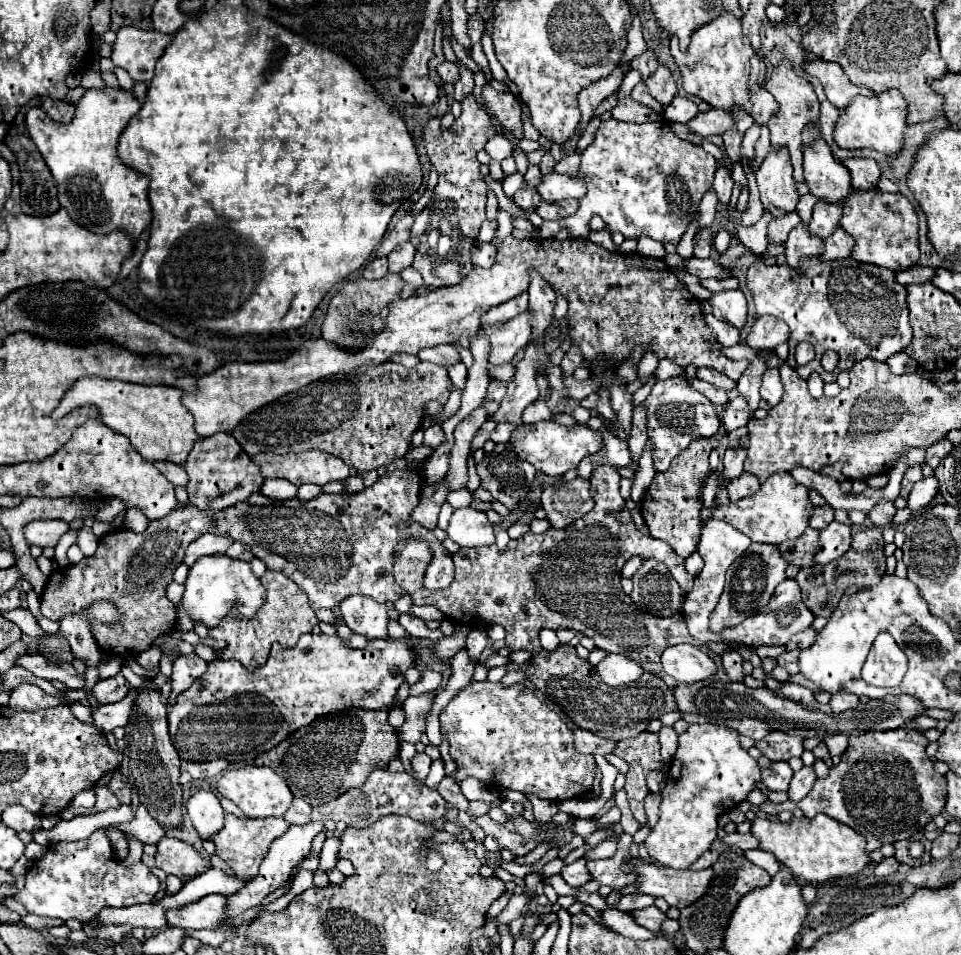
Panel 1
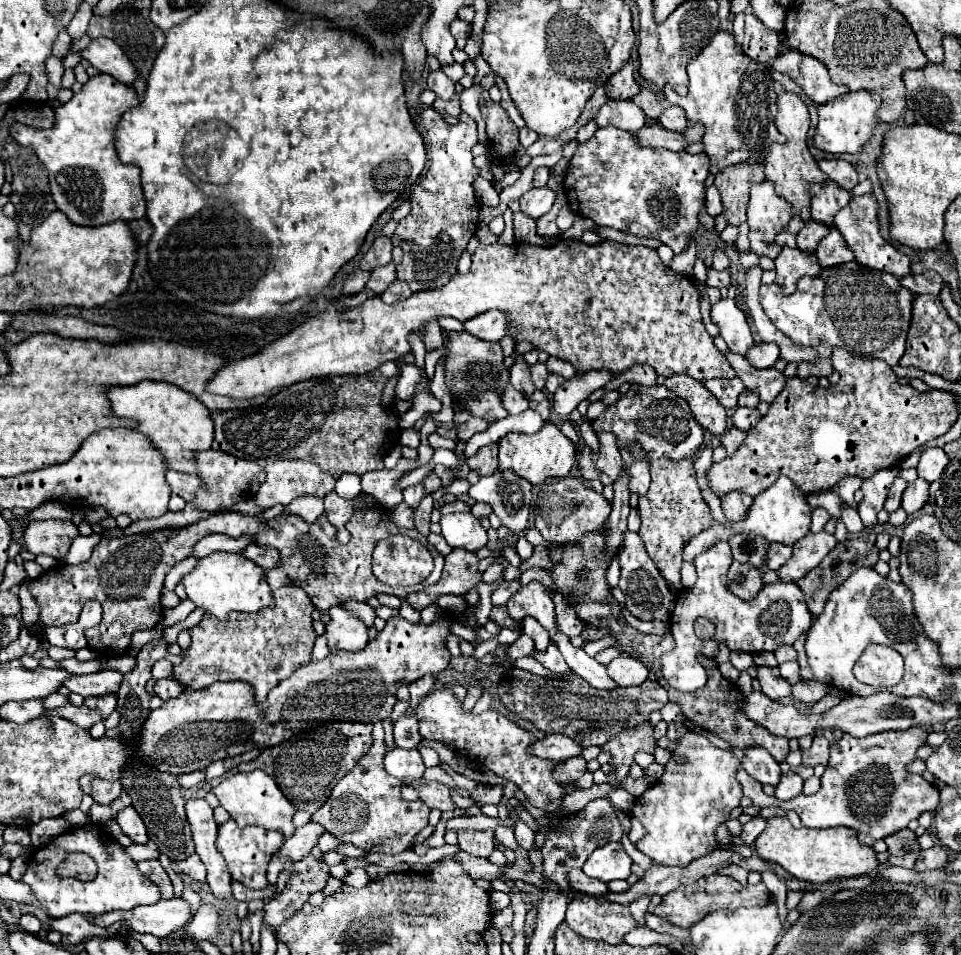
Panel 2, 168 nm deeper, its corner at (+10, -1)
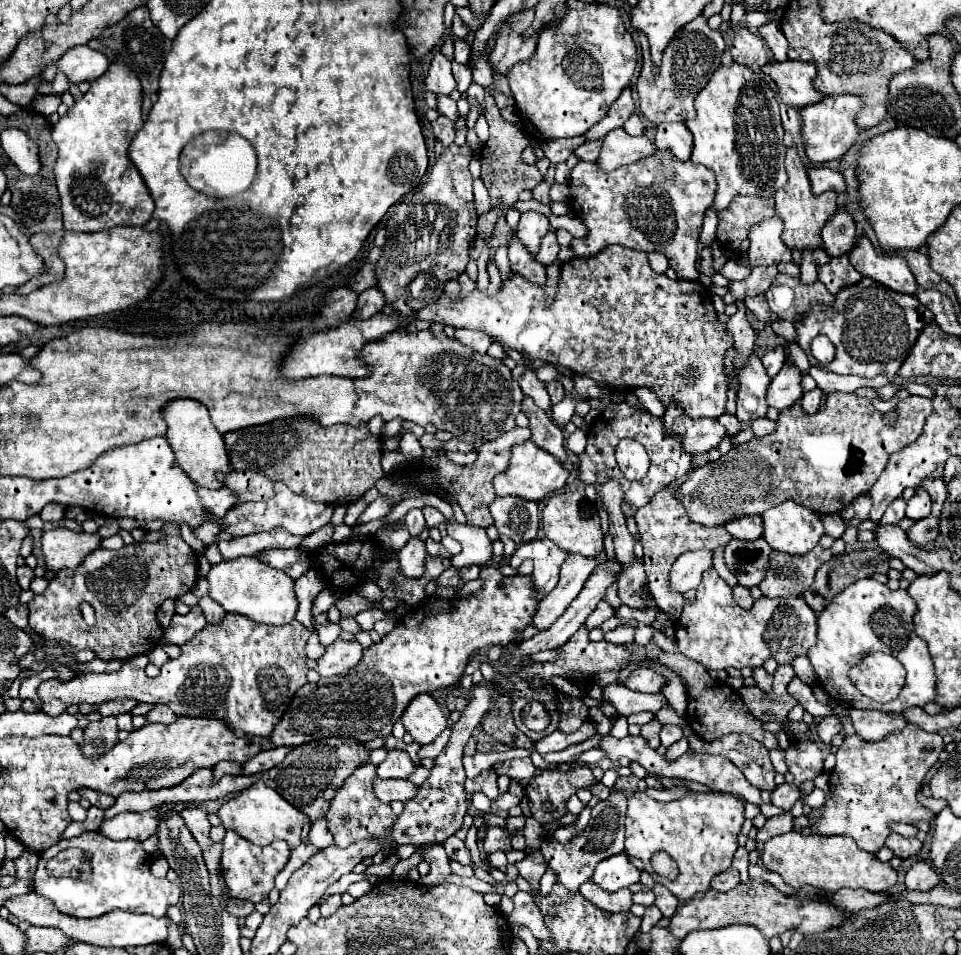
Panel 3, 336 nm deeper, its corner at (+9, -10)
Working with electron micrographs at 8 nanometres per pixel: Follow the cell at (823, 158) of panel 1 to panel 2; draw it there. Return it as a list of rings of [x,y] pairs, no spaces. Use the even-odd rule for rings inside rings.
[[[826,180],[824,186],[812,186],[812,218],[834,228],[834,216],[850,202],[850,192]]]

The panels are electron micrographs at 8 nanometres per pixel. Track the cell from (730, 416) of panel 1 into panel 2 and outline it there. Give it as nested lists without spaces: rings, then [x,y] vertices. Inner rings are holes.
[[[736,408],[732,416],[732,424],[738,426],[740,430],[750,430],[760,422],[762,414],[756,408]]]

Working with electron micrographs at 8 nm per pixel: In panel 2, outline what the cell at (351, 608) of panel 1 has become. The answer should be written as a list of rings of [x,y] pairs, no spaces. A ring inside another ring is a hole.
[[[332,606],[328,614],[332,616],[332,620],[326,624],[330,652],[360,652],[368,644],[368,628],[360,618],[342,606]]]

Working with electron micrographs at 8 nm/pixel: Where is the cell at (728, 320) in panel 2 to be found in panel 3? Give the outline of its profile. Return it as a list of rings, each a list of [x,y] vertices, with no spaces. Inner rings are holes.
[[[751,353],[747,363],[739,369],[739,401],[737,401],[737,419],[741,423],[749,423],[757,417],[765,417],[767,403],[765,403],[765,391],[771,379],[767,377],[767,371],[761,363],[761,359]]]

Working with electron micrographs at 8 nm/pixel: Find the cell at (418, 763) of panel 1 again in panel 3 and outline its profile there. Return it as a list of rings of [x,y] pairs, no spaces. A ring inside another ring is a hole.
[[[401,749],[389,751],[387,759],[381,765],[377,765],[377,775],[381,779],[409,779],[413,771],[415,771],[413,761],[409,759],[407,751]]]

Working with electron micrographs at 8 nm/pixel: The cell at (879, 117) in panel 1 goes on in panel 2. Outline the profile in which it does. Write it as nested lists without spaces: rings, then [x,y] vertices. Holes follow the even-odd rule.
[[[858,90],[858,92],[848,92],[844,96],[836,96],[824,104],[818,106],[818,126],[814,134],[814,146],[818,150],[830,152],[830,154],[842,154],[842,152],[860,152],[862,146],[870,140],[874,126],[878,124],[876,110],[880,106],[880,96]]]

